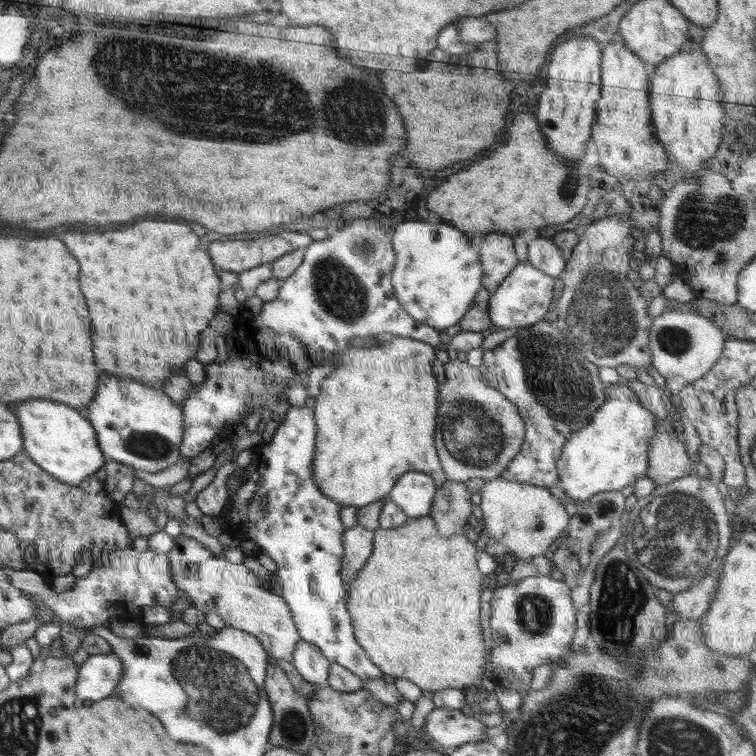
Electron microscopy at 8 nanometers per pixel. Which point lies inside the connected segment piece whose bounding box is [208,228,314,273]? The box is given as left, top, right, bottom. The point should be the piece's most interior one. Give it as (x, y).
(236, 256)

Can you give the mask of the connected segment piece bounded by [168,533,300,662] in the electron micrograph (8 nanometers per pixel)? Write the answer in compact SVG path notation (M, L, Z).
M181 533L175 537L174 543L168 559L177 596L186 594L192 600L192 607L205 614L216 612L224 620L225 627L253 634L269 656L291 662L300 636L290 608L281 595L262 588L254 572L243 564L232 564L205 548L195 538Z

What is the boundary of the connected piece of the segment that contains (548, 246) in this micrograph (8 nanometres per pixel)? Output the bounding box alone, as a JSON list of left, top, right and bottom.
[527,236,566,280]

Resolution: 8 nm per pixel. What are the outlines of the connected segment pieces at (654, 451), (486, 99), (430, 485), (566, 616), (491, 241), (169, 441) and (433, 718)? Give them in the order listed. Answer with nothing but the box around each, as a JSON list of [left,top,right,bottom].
[[645,417,694,486],[378,62,512,170],[389,471,437,519],[490,575,577,694],[480,234,519,292],[83,374,184,472],[424,708,488,750]]

